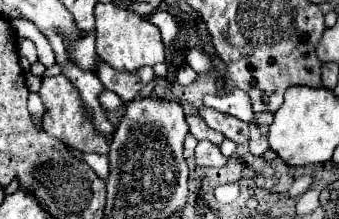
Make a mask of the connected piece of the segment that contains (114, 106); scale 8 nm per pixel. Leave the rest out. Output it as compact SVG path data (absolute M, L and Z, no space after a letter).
M106 90L106 94L104 96L100 96L100 104L104 104L106 106L106 110L118 110L118 108L122 108L124 106L124 100L118 96L118 94L114 94L114 92L110 92L110 90Z

